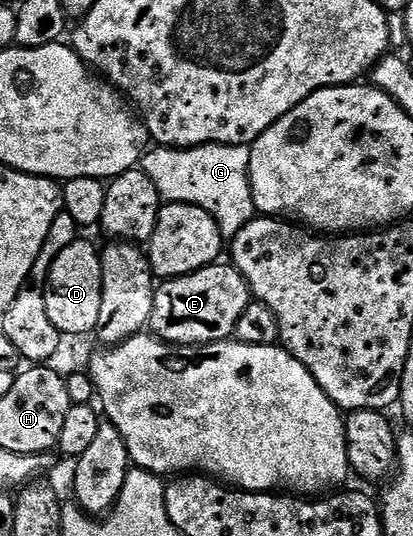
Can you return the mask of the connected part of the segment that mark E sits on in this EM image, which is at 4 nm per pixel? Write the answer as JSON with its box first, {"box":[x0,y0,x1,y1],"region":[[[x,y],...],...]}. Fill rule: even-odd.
{"box":[147,265,251,346],"region":[[[221,265],[205,266],[202,270],[196,270],[182,278],[162,281],[154,292],[154,308],[147,325],[148,329],[162,342],[168,342],[171,346],[206,346],[212,342],[232,339],[240,317],[251,303],[251,295],[245,277],[233,265]]]}

